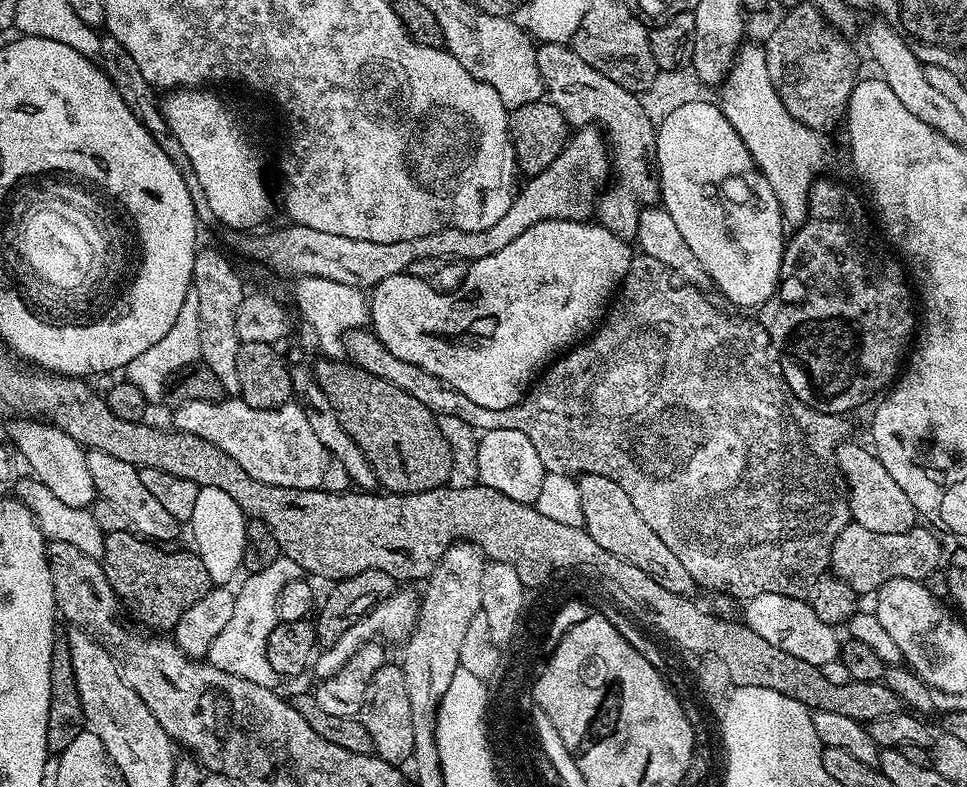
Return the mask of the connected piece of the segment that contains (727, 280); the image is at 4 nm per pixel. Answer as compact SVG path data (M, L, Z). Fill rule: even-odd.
M708 98L700 101L689 102L686 106L681 106L678 110L674 110L672 114L664 122L658 125L656 130L656 166L660 173L660 197L662 206L670 214L670 218L674 218L674 226L678 226L682 238L686 238L686 246L690 246L694 258L698 258L698 266L702 266L702 270L706 270L709 281L729 300L732 304L737 304L740 308L756 308L759 304L767 302L771 296L775 297L778 292L780 282L780 267L784 261L784 250L786 247L786 225L784 216L780 213L780 203L774 194L774 190L770 186L770 182L766 182L766 178L760 173L754 161L750 150L746 150L746 146L742 142L742 138L738 134L738 130L734 130L734 126L726 118L721 105L714 102L711 104Z

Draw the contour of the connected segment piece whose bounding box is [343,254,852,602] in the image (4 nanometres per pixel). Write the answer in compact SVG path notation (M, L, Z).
M636 254L632 257L632 265L630 270L624 275L624 280L620 283L618 291L615 293L614 299L611 301L610 307L607 309L606 315L600 321L598 327L583 342L577 343L571 350L565 351L559 358L551 361L550 367L533 383L530 391L525 395L524 399L519 400L514 406L510 406L506 410L486 410L482 406L478 406L474 402L470 402L470 398L466 398L466 394L462 394L458 390L449 388L438 378L434 378L434 374L430 374L426 370L422 370L418 366L414 366L410 362L402 362L402 358L394 358L394 354L390 354L390 350L386 350L386 346L382 346L382 342L376 333L367 327L351 328L343 338L344 356L351 363L355 364L364 372L374 374L383 380L389 380L394 386L398 386L398 390L406 390L406 394L410 394L414 398L418 398L418 402L422 402L422 406L426 406L432 412L440 415L454 415L462 418L462 421L468 423L475 430L481 433L490 430L518 430L522 434L526 434L526 438L530 438L530 442L534 442L534 450L538 450L538 458L542 458L545 469L548 472L557 472L558 474L566 474L573 478L579 478L583 475L602 474L602 478L610 478L610 482L618 482L618 486L622 486L622 490L626 490L626 495L630 497L630 502L634 502L634 507L638 509L638 514L642 514L642 519L646 522L646 526L650 526L650 530L654 530L654 534L658 534L658 538L662 538L662 542L666 542L666 546L670 546L670 550L678 558L678 562L682 562L682 566L686 566L686 570L690 570L693 581L697 585L706 584L710 588L725 588L732 596L737 596L740 602L746 602L750 598L754 598L758 594L782 594L783 596L794 596L797 598L807 597L809 590L814 586L814 582L818 582L820 576L825 575L830 568L830 559L832 556L832 544L838 538L838 534L852 520L852 512L848 509L848 501L845 493L836 489L836 480L838 484L838 469L836 466L836 447L845 443L848 428L843 424L841 417L836 414L827 412L816 412L810 406L806 406L788 389L783 375L771 372L770 369L764 368L764 360L760 357L760 352L754 345L748 344L748 340L744 337L744 332L723 312L720 308L715 308L710 301L704 297L705 293L701 289L695 288L692 284L685 284L677 277L673 276L671 270L666 266L662 266L662 262L658 262L658 258L650 258L643 254Z

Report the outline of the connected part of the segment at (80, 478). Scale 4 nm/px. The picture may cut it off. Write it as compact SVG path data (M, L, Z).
M36 418L19 419L12 428L11 443L28 459L33 468L35 479L40 480L54 493L54 498L62 498L66 506L88 508L97 499L96 487L90 478L90 469L86 467L86 449L70 434L58 430L47 422Z

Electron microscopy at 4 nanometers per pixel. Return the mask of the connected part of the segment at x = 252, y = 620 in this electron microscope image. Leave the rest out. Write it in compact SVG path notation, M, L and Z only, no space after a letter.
M281 554L266 570L258 570L245 575L244 585L236 592L234 615L222 629L222 634L214 638L206 657L207 663L213 664L218 670L226 670L230 674L238 674L238 678L246 678L246 682L258 682L258 686L275 689L278 677L274 666L266 658L266 642L268 635L280 620L278 614L278 594L282 586L291 580L301 579L302 573L298 562Z

